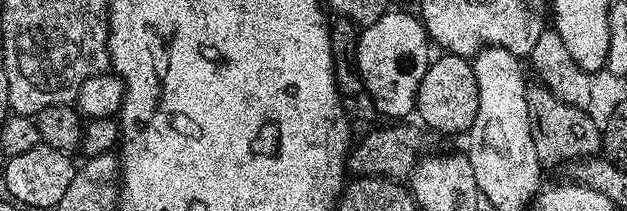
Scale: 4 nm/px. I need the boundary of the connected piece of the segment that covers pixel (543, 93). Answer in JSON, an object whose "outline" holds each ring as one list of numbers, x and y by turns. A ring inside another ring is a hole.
{"outline":[[529,84,526,88,526,104,530,112,530,136,534,136,534,152,538,152,541,167,560,168,568,161,601,153,604,144,602,126,588,115,587,109,566,104,554,96,550,88,539,84]]}

